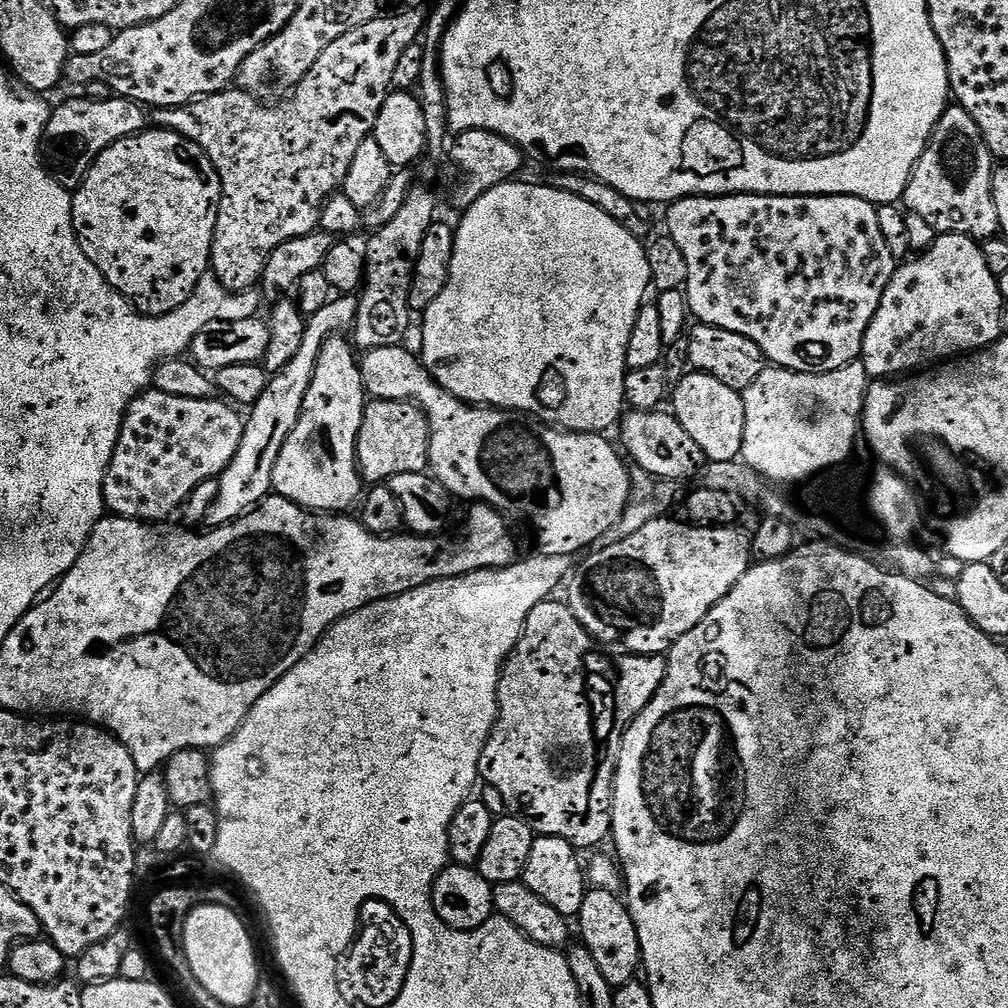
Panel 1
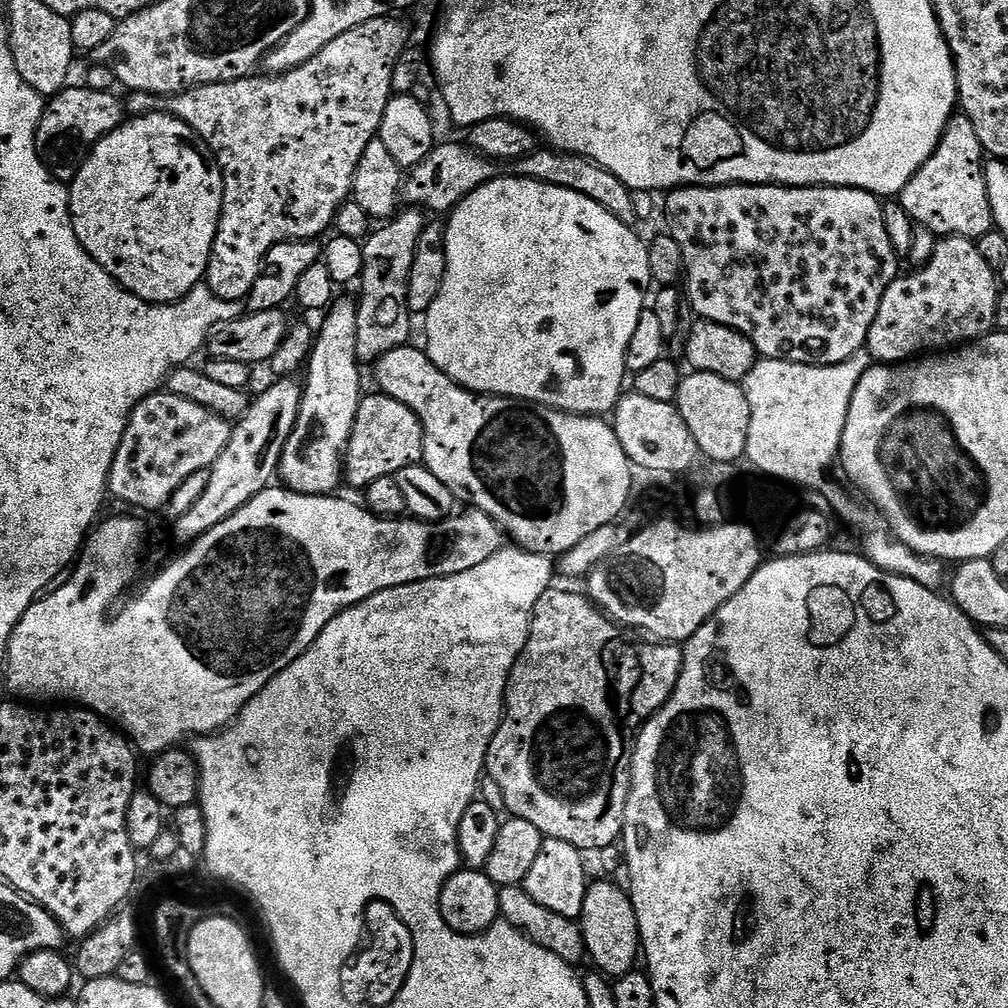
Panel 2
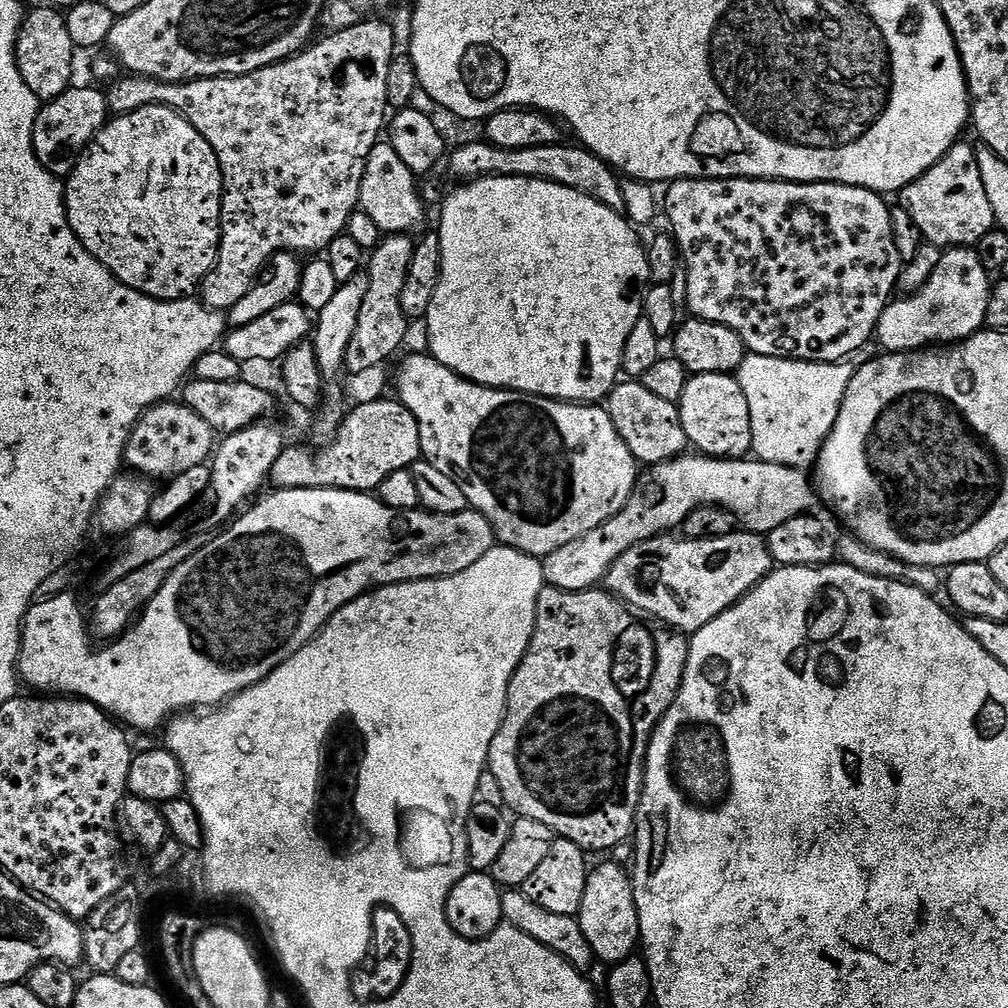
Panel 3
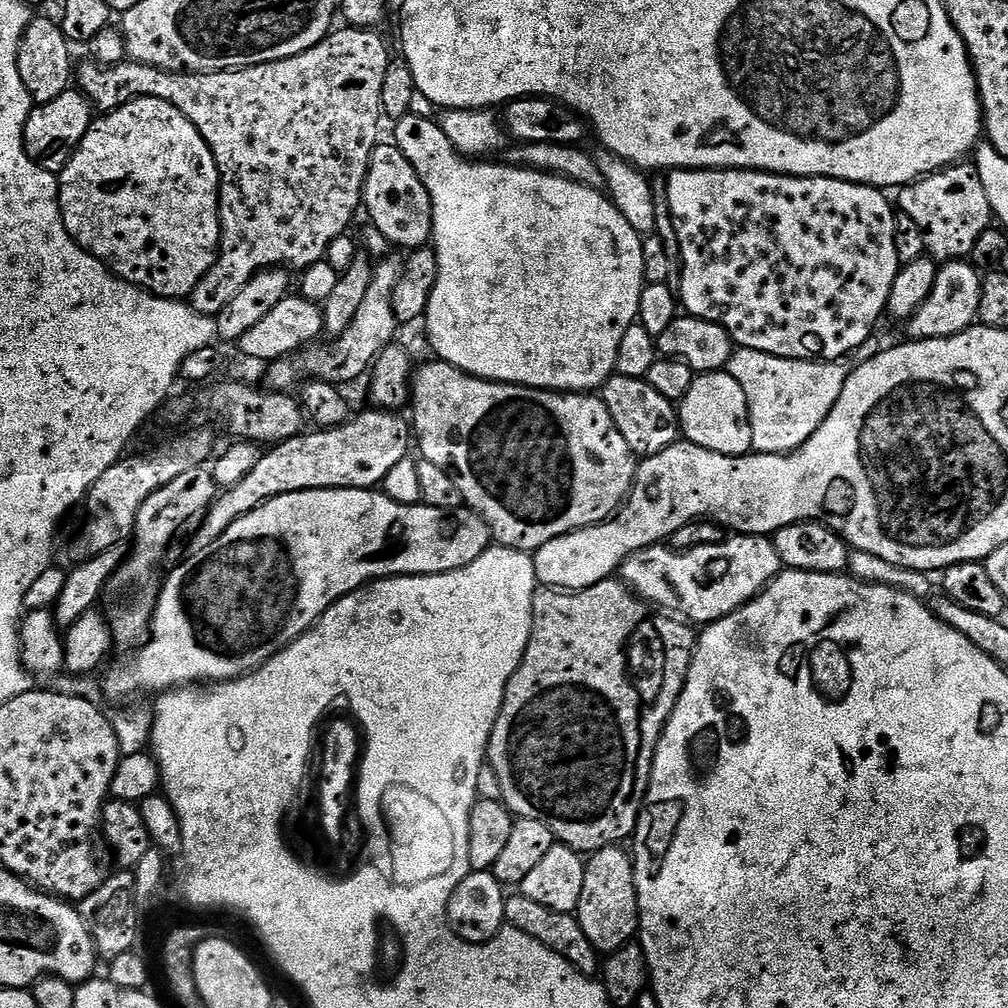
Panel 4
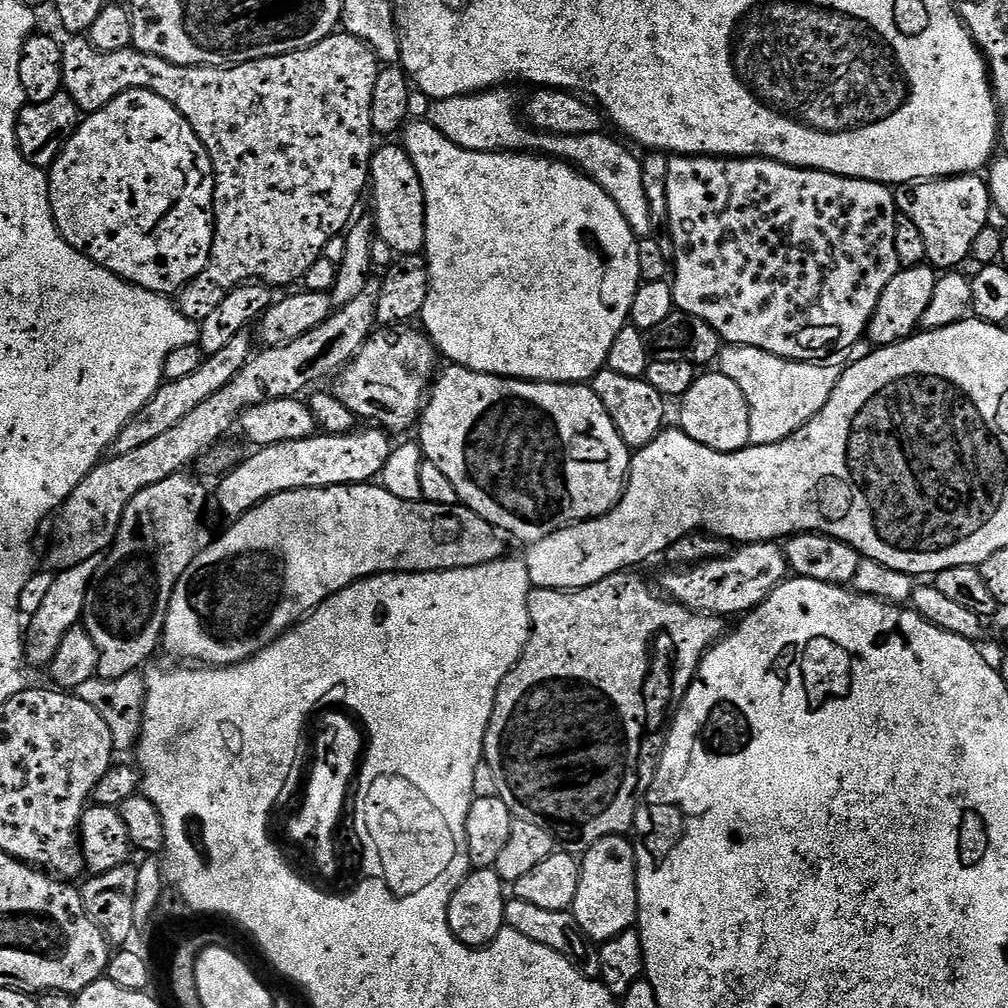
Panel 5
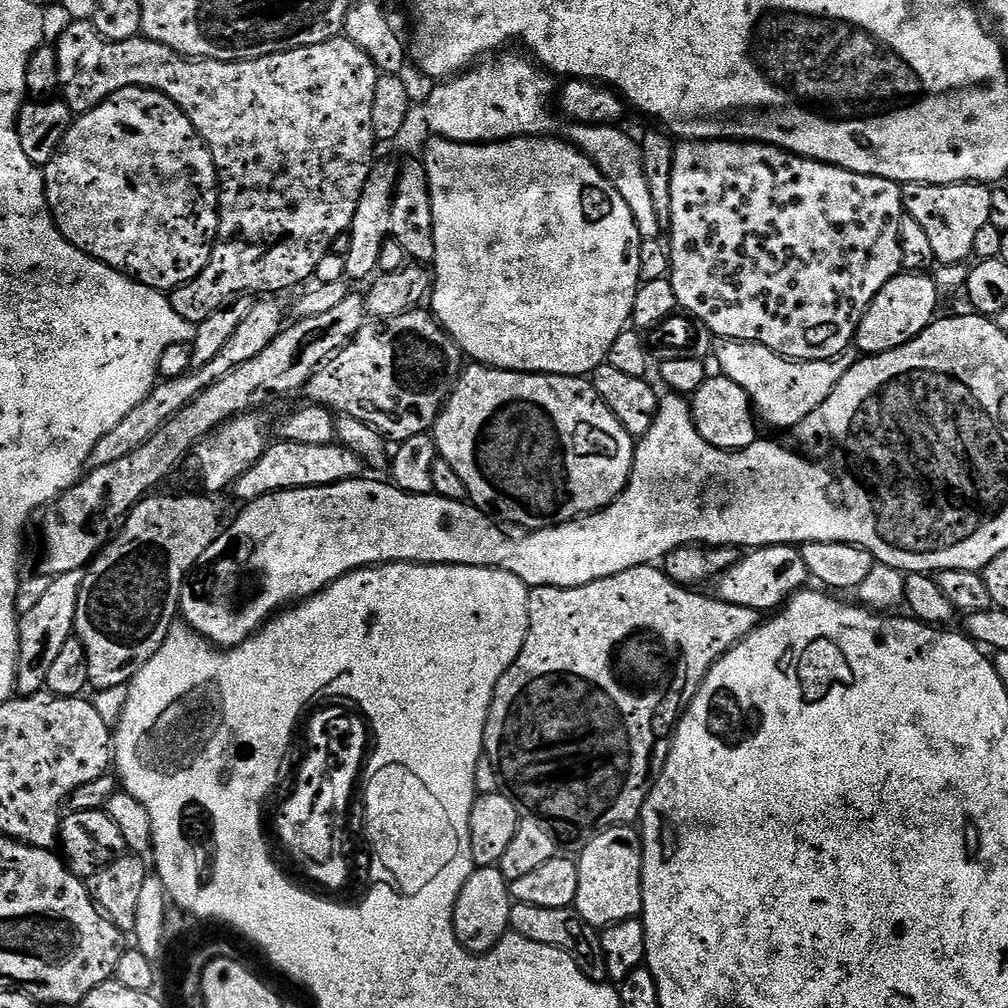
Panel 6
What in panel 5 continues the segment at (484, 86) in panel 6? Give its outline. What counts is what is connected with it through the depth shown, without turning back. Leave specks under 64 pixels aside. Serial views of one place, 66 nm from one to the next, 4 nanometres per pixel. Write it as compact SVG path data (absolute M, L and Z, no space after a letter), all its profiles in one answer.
M497 86L487 92L472 92L468 96L455 96L429 103L426 119L433 124L450 142L475 152L522 152L539 150L551 154L565 162L571 162L585 176L589 176L622 210L630 230L639 239L653 235L650 218L650 203L646 196L645 183L642 182L641 157L635 156L623 139L615 140L604 136L603 131L588 132L584 136L554 136L526 126L516 113L516 100L508 93L509 89Z

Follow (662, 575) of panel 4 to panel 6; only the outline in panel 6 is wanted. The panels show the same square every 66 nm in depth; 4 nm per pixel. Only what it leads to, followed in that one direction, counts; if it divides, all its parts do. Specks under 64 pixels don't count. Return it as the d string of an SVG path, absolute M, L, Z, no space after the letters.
M779 544L769 548L758 548L741 555L739 562L715 581L714 592L727 604L746 606L758 613L768 614L787 604L809 580L810 575L803 561L801 549L790 544Z

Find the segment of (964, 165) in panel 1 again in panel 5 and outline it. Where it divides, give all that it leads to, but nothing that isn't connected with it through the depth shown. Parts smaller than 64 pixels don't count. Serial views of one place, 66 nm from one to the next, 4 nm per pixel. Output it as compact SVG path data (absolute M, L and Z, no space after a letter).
M983 175L941 176L938 180L911 180L897 184L894 188L896 207L914 226L918 226L922 239L926 242L927 263L937 270L956 270L960 263L972 255L972 247L978 234L990 224L988 215L994 212L992 194L988 191L988 181Z

